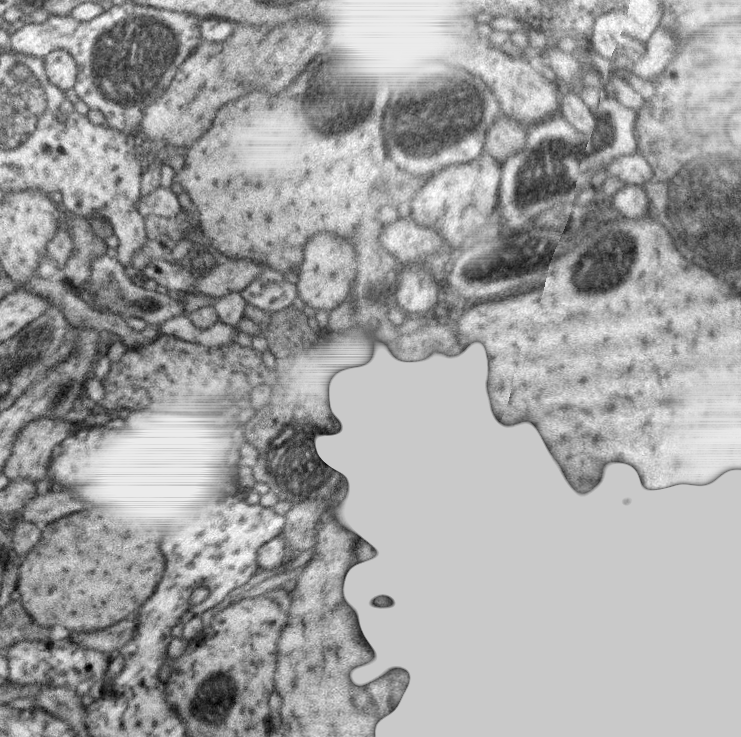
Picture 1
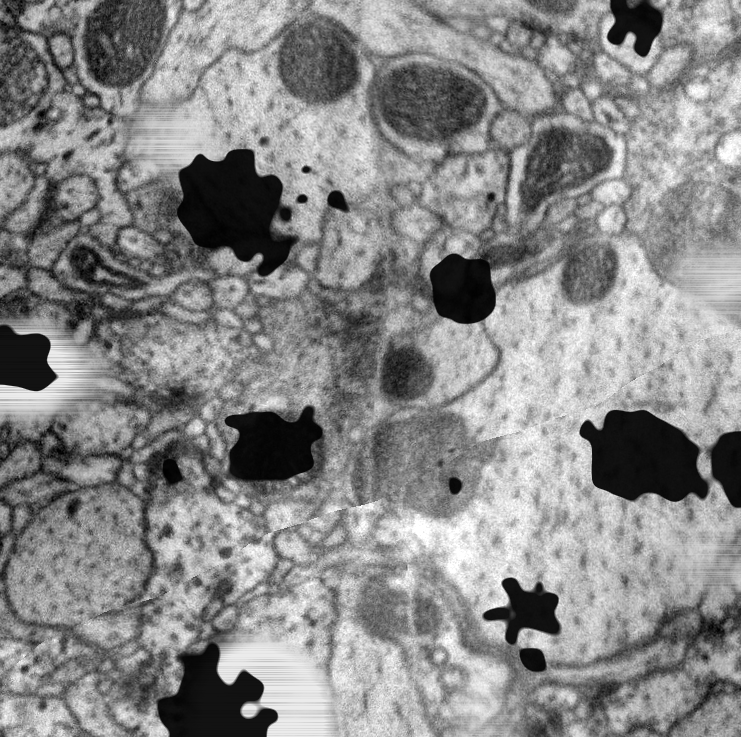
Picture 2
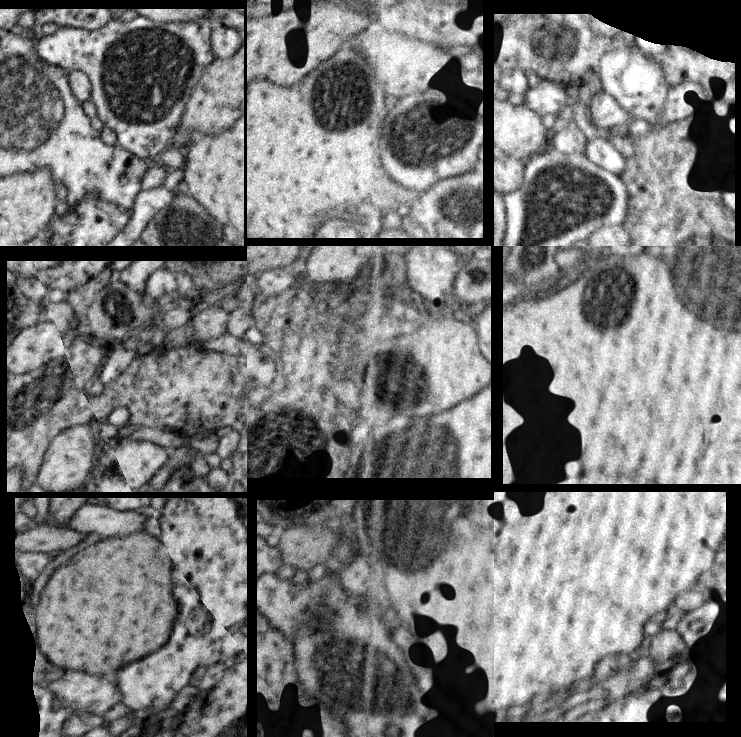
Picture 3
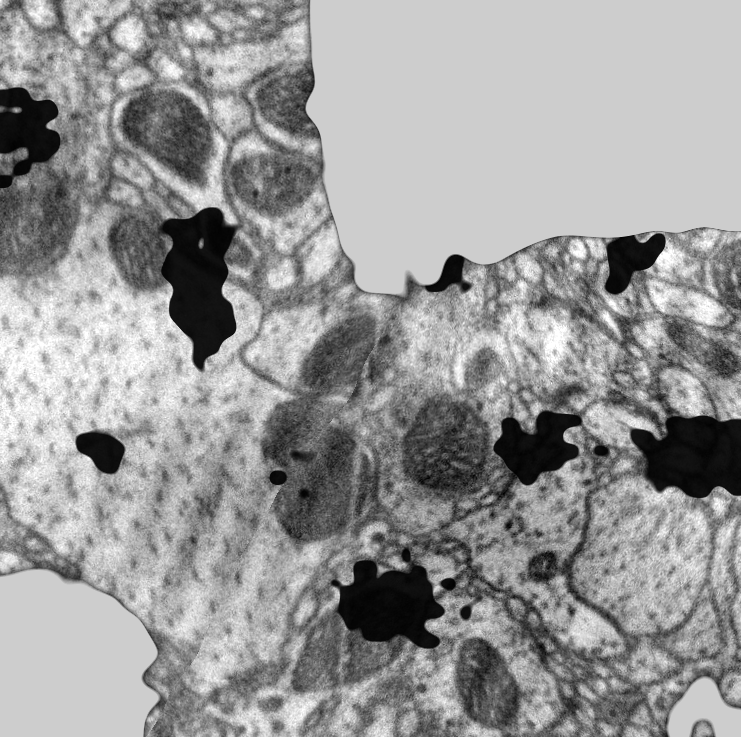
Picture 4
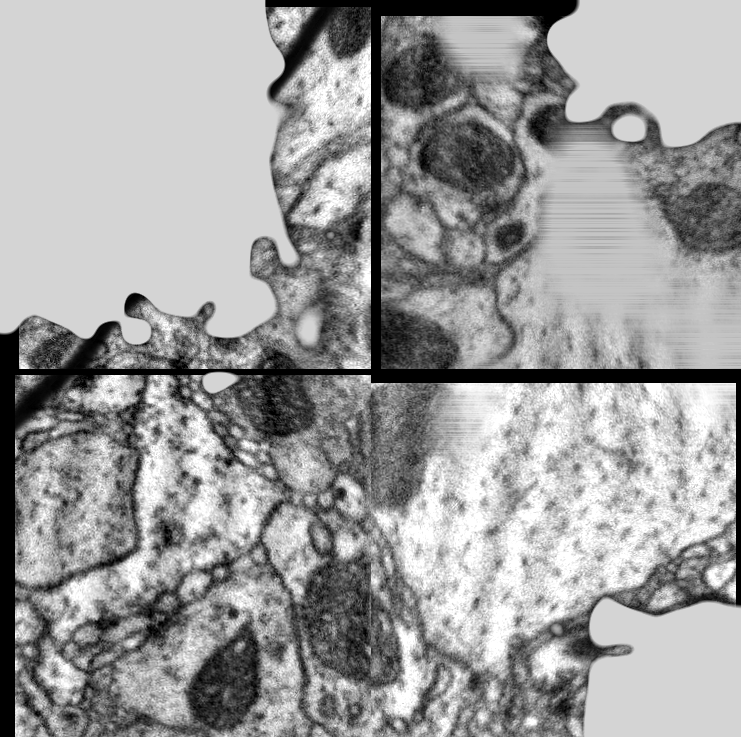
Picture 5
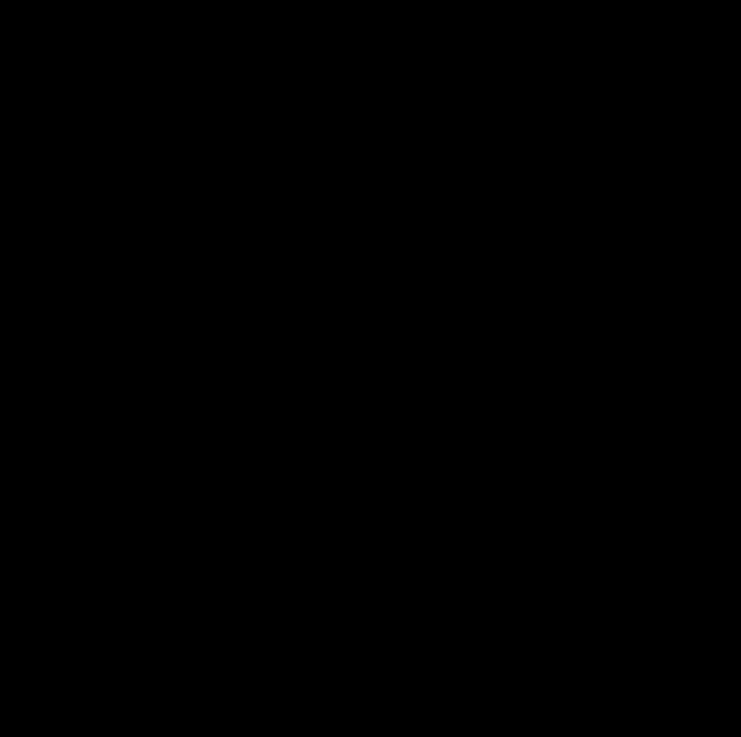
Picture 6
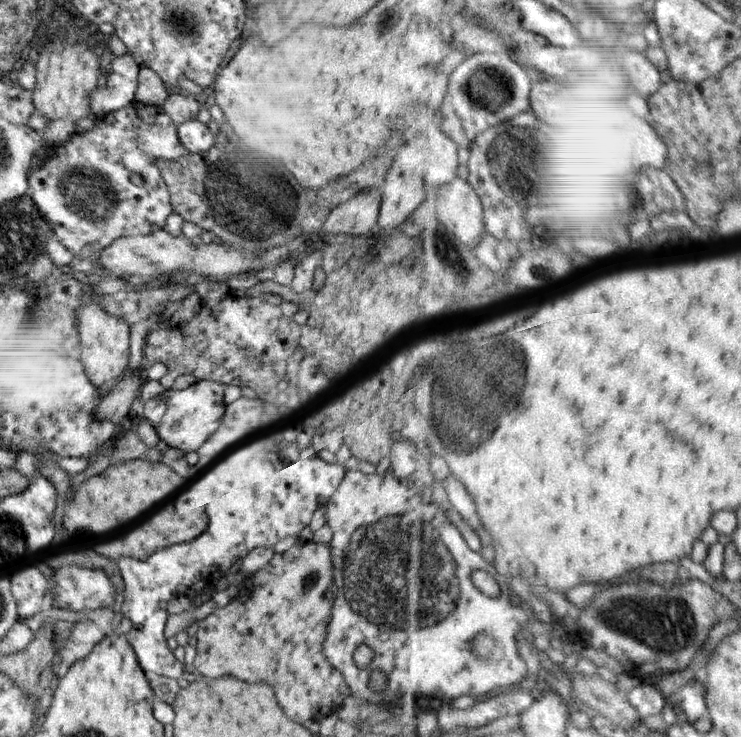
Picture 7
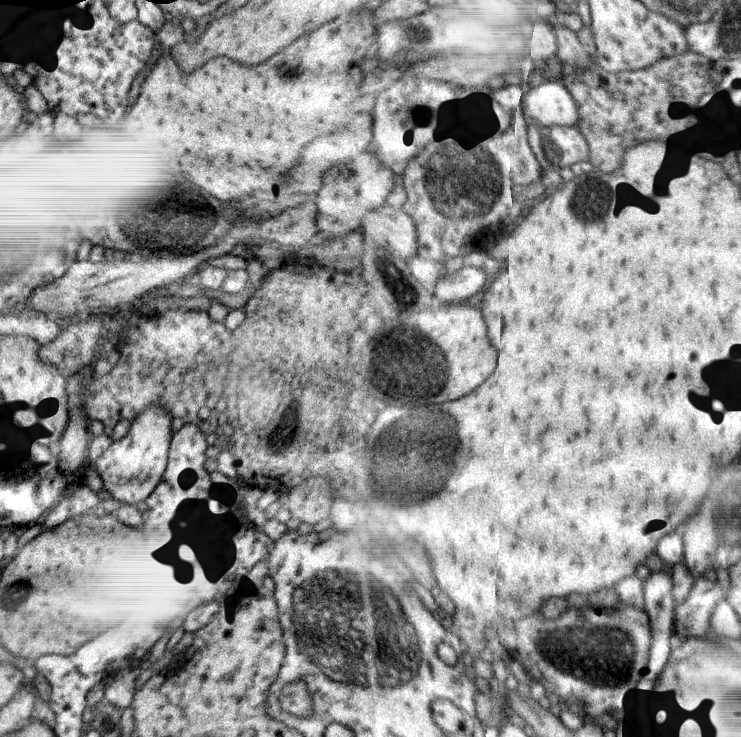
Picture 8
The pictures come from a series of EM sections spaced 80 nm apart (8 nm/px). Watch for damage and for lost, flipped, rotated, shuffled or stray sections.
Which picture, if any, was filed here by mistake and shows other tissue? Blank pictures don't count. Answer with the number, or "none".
none

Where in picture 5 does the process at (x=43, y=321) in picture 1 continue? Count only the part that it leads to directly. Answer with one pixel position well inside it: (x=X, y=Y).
(x=30, y=357)

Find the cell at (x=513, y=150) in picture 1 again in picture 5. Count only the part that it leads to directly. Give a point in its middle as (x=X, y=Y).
(x=501, y=97)

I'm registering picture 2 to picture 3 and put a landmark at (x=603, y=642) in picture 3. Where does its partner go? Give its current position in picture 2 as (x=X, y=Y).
(x=659, y=594)

